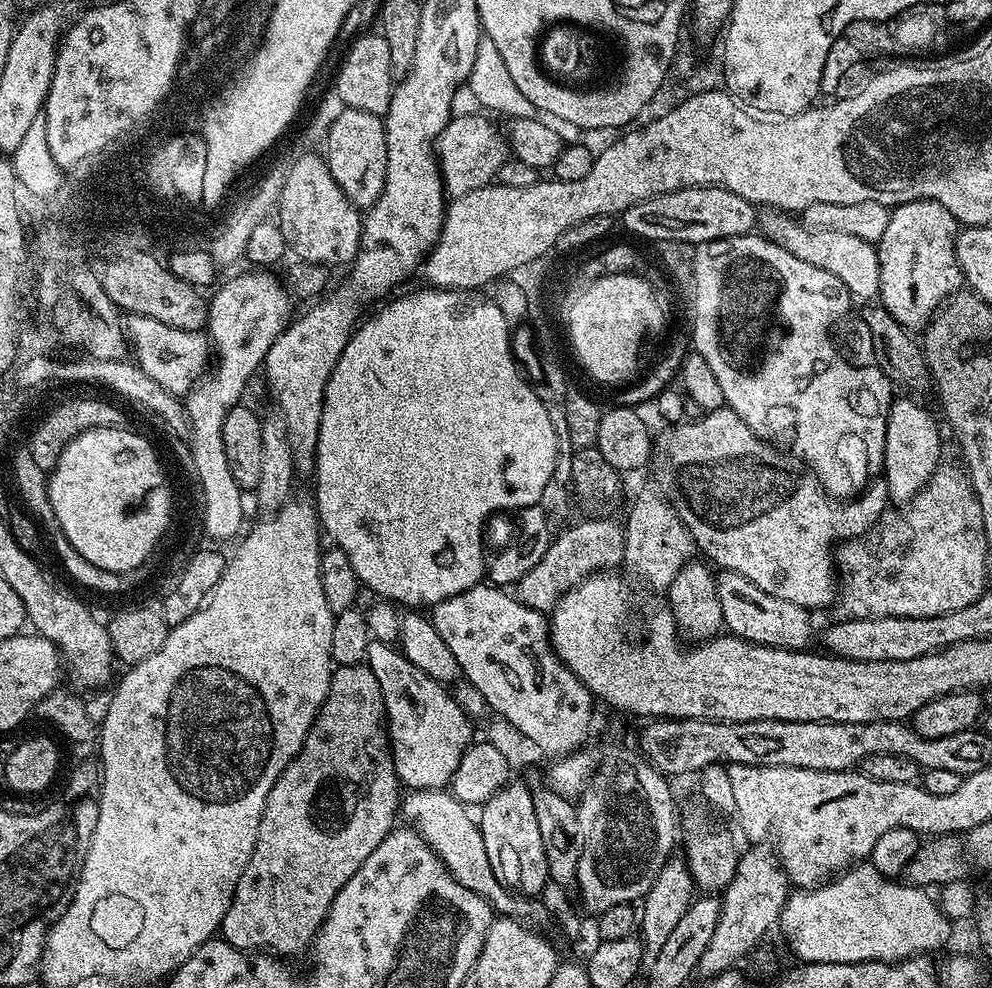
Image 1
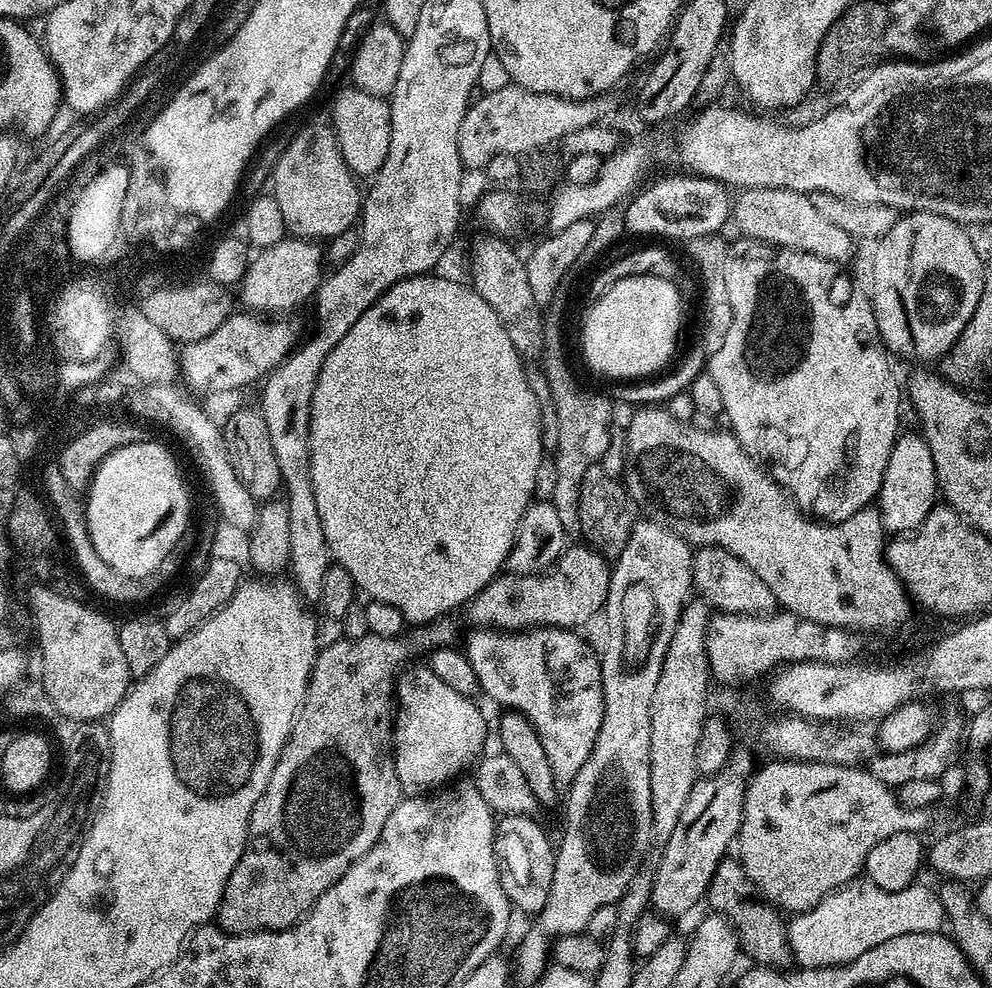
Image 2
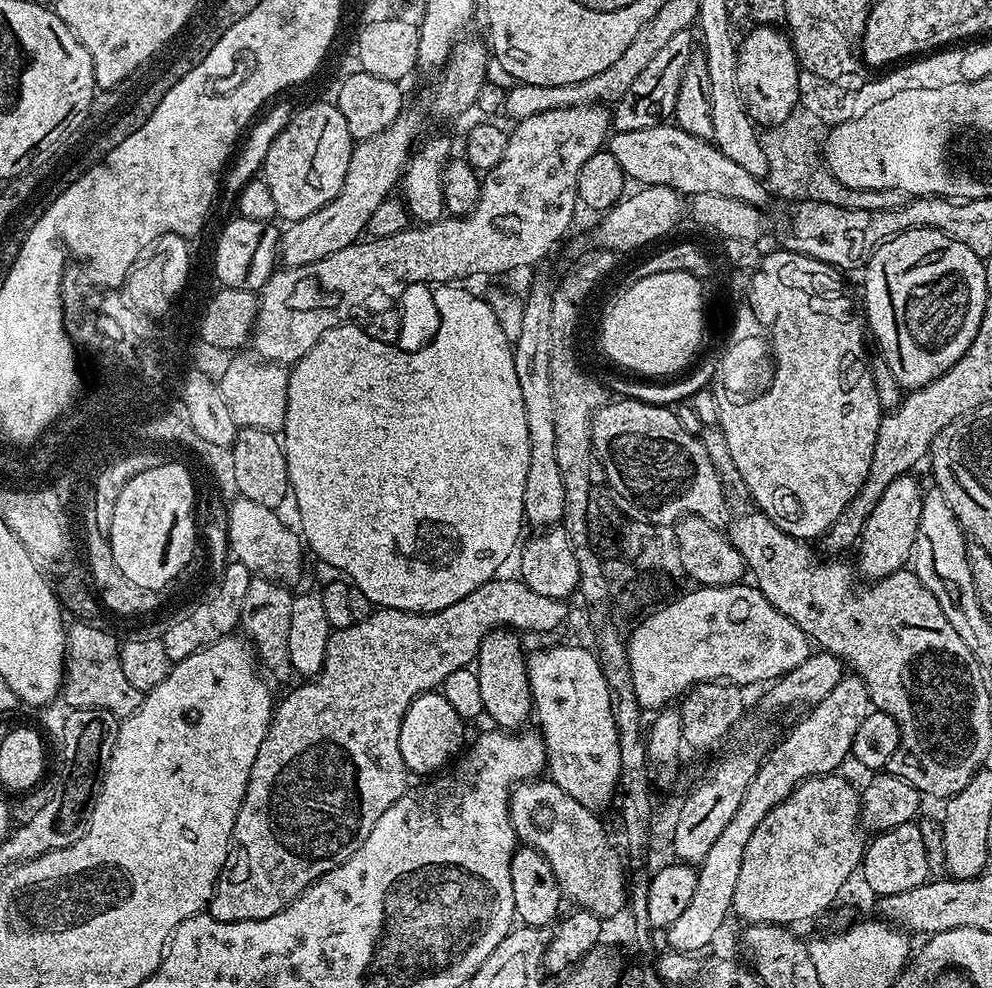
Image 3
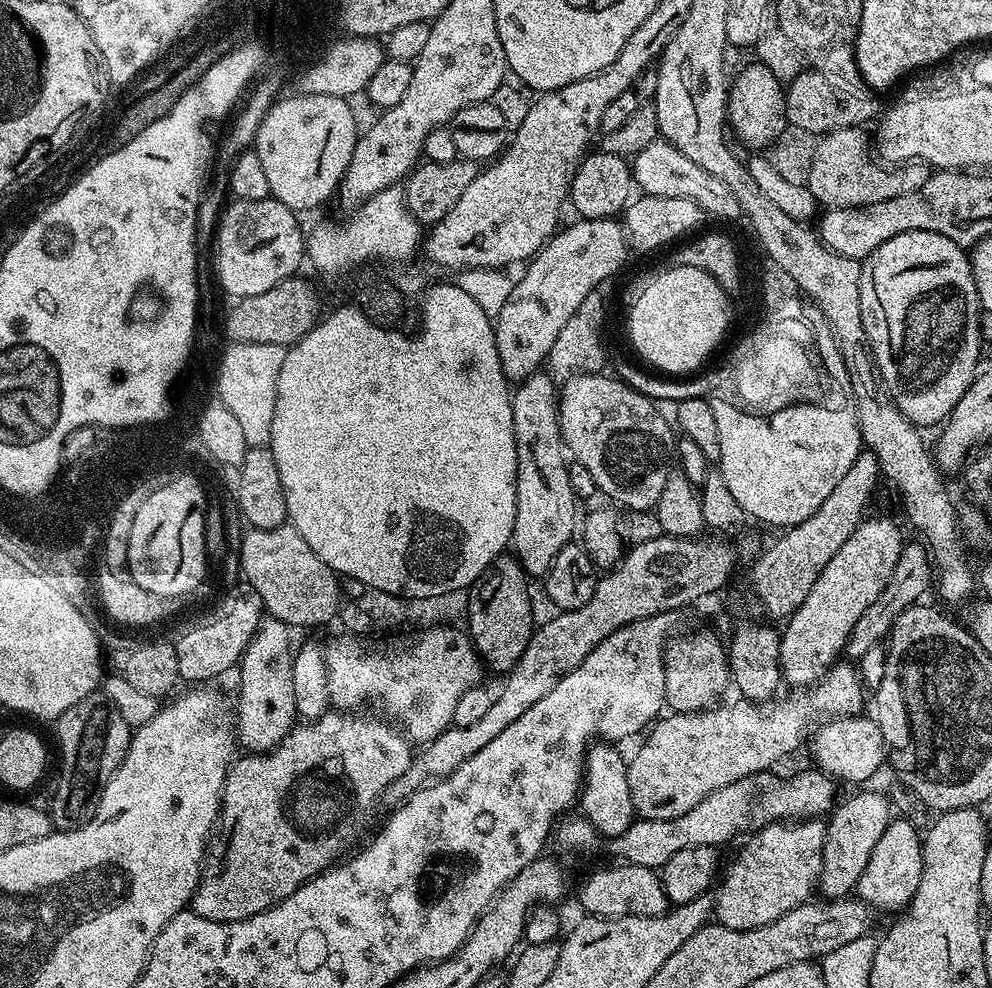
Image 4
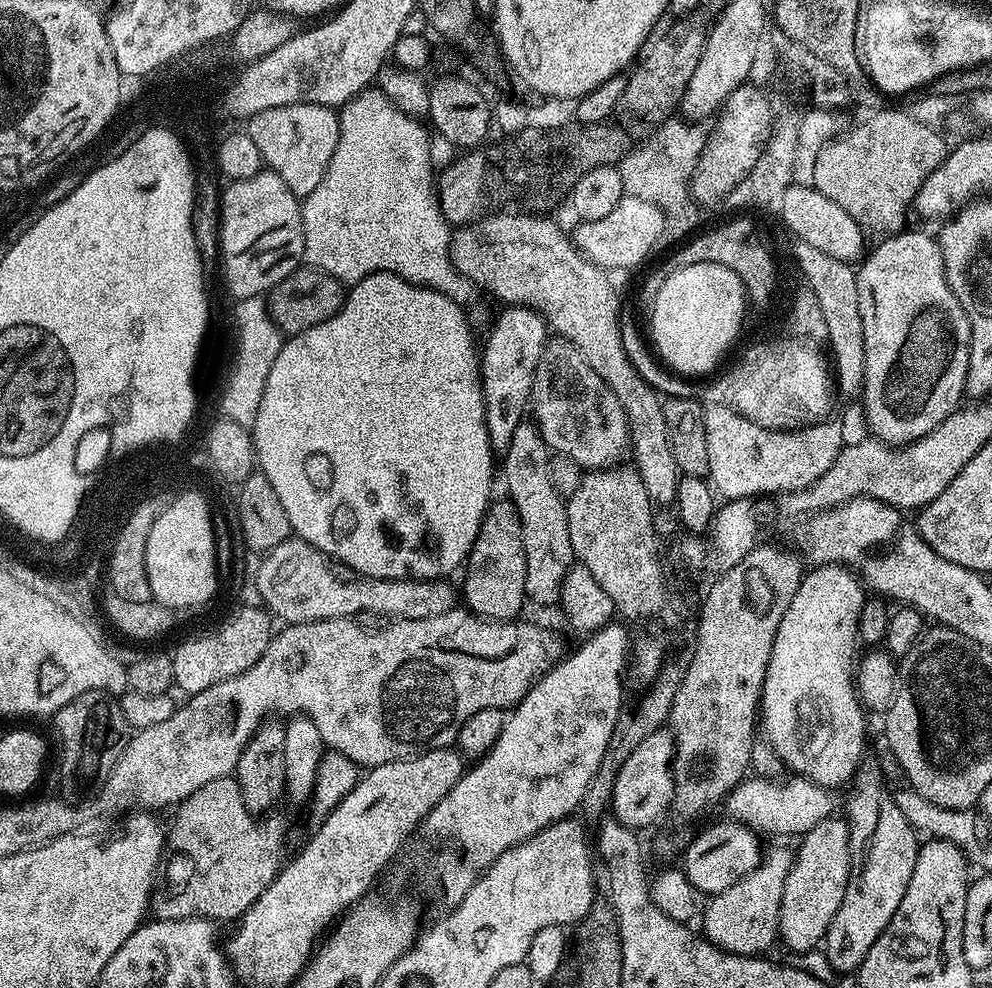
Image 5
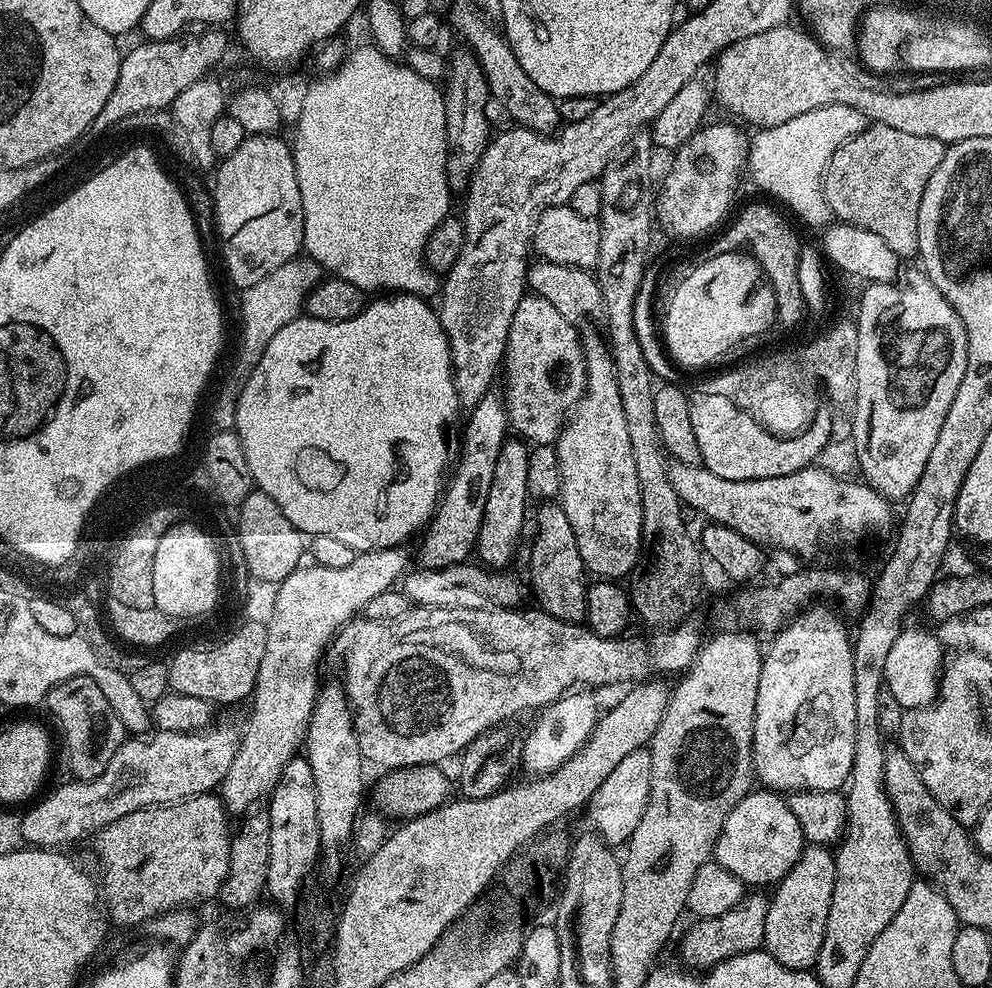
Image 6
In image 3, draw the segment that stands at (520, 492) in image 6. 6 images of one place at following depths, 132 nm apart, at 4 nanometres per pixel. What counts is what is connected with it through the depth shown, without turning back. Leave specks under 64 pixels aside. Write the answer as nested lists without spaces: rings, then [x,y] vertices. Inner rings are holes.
[[[512,630],[491,632],[482,642],[474,661],[478,674],[478,687],[482,694],[484,716],[492,719],[497,729],[520,730],[534,716],[532,691],[528,681],[528,661],[526,651],[520,645],[521,637]]]

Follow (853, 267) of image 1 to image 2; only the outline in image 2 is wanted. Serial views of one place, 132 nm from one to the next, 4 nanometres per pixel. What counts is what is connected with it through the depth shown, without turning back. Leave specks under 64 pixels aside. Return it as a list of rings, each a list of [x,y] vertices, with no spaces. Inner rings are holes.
[[[746,188],[735,197],[730,216],[736,220],[741,237],[760,240],[777,248],[788,248],[791,252],[814,254],[818,258],[848,262],[852,256],[854,241],[838,226],[833,226],[810,202],[807,194],[789,188]]]

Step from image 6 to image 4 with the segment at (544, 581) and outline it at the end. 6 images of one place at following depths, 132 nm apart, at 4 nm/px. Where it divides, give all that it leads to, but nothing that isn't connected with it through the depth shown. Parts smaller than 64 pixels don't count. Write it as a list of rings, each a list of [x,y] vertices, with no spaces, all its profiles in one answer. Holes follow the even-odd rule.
[[[537,370],[519,381],[512,392],[512,413],[516,443],[516,513],[511,547],[529,577],[544,578],[554,558],[558,558],[558,550],[573,543],[572,531],[578,528],[578,501],[570,486],[569,461],[560,433],[557,381],[544,370]]]

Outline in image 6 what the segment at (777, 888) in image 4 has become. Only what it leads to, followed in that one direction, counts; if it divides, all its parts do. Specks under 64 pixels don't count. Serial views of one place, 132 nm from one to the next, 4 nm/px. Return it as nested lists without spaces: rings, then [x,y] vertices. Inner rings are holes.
[[[745,895],[738,901],[734,910],[726,910],[726,914],[718,914],[714,918],[696,918],[684,932],[680,940],[680,956],[687,967],[692,970],[710,970],[723,960],[734,958],[738,954],[755,952],[763,945],[766,934],[766,910],[769,897]]]

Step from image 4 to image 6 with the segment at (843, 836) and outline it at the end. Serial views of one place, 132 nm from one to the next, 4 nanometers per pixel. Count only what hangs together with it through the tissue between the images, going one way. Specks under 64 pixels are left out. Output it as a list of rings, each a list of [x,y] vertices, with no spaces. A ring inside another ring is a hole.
[[[814,844],[805,847],[794,866],[775,885],[766,910],[766,934],[762,945],[782,966],[794,970],[816,967],[822,938],[826,938],[826,918],[830,914],[830,898],[834,894],[836,858],[831,847]]]

